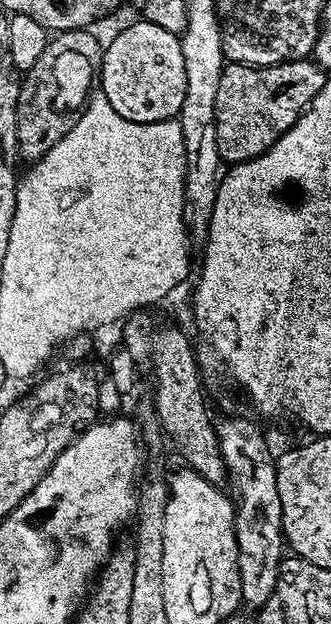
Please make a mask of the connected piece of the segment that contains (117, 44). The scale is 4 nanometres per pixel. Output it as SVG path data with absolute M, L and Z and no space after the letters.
M134 20L134 25L121 29L101 54L99 92L131 123L159 123L172 121L187 99L187 66L183 63L180 38L171 31L163 31L150 21Z

